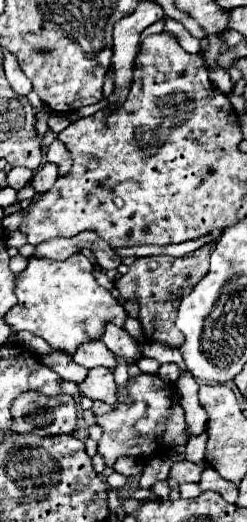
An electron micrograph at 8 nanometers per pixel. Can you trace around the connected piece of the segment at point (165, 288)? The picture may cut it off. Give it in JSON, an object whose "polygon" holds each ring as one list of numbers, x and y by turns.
{"polygon":[[209,242,209,244,201,246,199,250,185,254,181,258,175,258,175,260,137,258,129,266,129,272,115,280,115,288,121,292,121,298,133,300,139,304,137,320,141,324,143,336,149,342,161,342,161,344,167,344,173,348,179,348,183,344,181,330,175,328,177,308,179,308,179,302,183,300,183,296,187,296,195,288,195,284,207,274,209,256,211,256,213,248,215,248,215,242]]}

